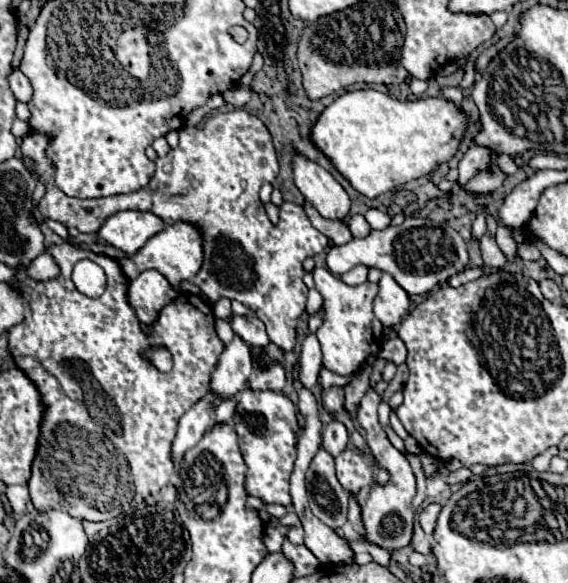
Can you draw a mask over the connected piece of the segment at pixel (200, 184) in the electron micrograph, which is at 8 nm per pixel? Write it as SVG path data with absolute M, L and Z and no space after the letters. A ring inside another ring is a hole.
M233 109L227 113L211 115L201 129L183 125L179 129L177 149L169 151L165 157L157 157L155 177L145 189L137 193L129 193L125 197L101 197L97 201L81 201L81 199L73 199L61 193L61 189L55 185L55 179L51 175L51 161L45 153L49 143L51 143L49 135L37 133L37 131L25 135L21 143L23 155L31 157L37 163L37 173L47 187L45 197L39 201L39 211L45 217L55 219L63 223L65 227L75 227L81 233L97 233L99 227L111 215L125 209L151 211L159 215L161 219L165 219L167 225L173 225L177 221L189 221L197 225L203 233L205 259L203 259L203 267L193 277L193 283L201 289L205 299L209 303L217 303L221 297L227 297L227 299L235 299L243 303L253 313L257 313L257 317L265 323L267 335L275 345L279 345L283 351L291 351L295 347L295 327L301 313L305 311L307 291L309 291L307 285L303 283L305 271L301 265L307 257L315 257L317 253L323 253L329 245L329 239L311 225L305 209L301 209L301 223L289 223L289 229L285 231L279 231L277 225L271 225L265 213L265 207L259 199L259 189L263 183L275 181L275 177L279 175L279 163L277 163L277 155L275 155L269 131L265 129L265 125L261 125L261 121L257 121L257 117L249 115L243 109Z

